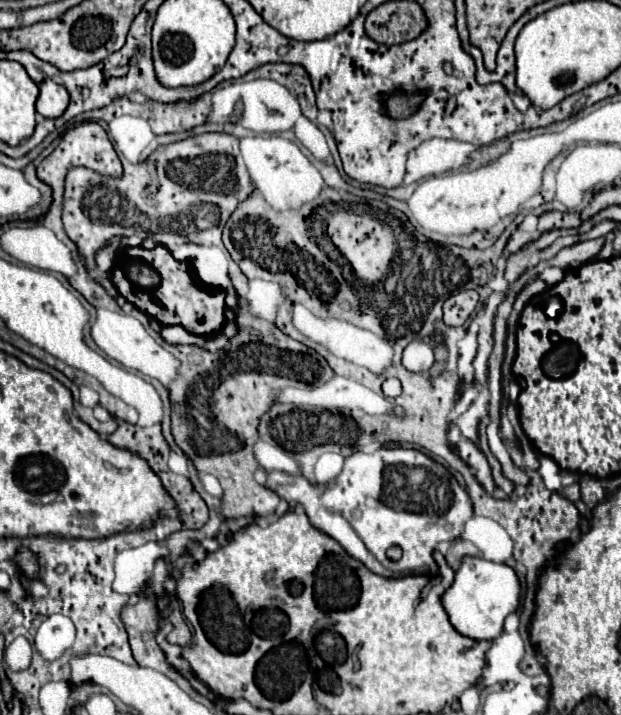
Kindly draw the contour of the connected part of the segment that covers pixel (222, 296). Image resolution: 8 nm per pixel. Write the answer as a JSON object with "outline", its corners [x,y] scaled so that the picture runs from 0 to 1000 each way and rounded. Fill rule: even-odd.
{"outline":[[[251,344],[248,350],[219,350],[219,361],[232,364],[235,369],[242,369],[254,383],[258,383],[258,400],[251,406],[229,406],[222,400],[216,400],[203,383],[193,375],[184,375],[184,397],[190,403],[190,408],[209,420],[216,428],[222,428],[229,436],[242,439],[245,445],[251,445],[261,456],[277,456],[277,453],[290,453],[296,456],[306,467],[319,467],[319,470],[338,470],[351,462],[357,462],[364,442],[364,408],[351,403],[351,408],[345,408],[338,400],[325,397],[309,372],[303,366],[287,366],[280,364],[280,358],[274,355],[271,347],[264,344]]]}

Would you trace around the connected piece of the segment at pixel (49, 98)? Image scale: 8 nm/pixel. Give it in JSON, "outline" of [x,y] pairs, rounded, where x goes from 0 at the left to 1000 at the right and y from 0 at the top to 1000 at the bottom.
{"outline":[[[74,109],[64,117],[64,134],[58,143],[58,154],[71,165],[97,165],[103,154],[110,151],[110,143],[113,143],[113,134],[100,117],[81,109]]]}

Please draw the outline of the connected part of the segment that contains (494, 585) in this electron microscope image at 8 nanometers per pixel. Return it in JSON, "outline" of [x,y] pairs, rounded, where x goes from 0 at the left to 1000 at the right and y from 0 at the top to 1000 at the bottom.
{"outline":[[[754,778],[744,783],[731,817],[715,828],[712,842],[728,876],[741,887],[763,895],[799,895],[808,887],[808,873],[815,862],[831,856],[837,848],[837,811],[831,800],[815,789]]]}

